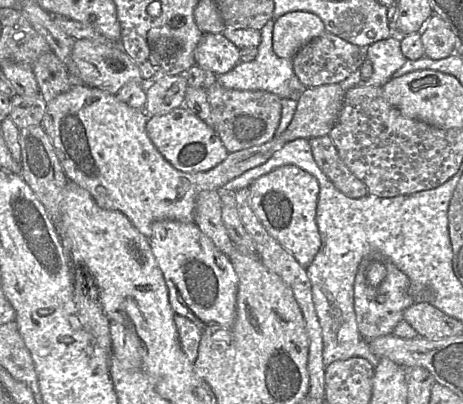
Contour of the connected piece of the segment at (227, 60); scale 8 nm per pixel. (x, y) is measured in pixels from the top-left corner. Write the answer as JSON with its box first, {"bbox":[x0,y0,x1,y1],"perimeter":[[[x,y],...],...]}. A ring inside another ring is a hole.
{"bbox":[194,33,240,75],"perimeter":[[[204,33],[194,53],[196,64],[216,75],[232,70],[240,62],[239,49],[222,34]]]}

